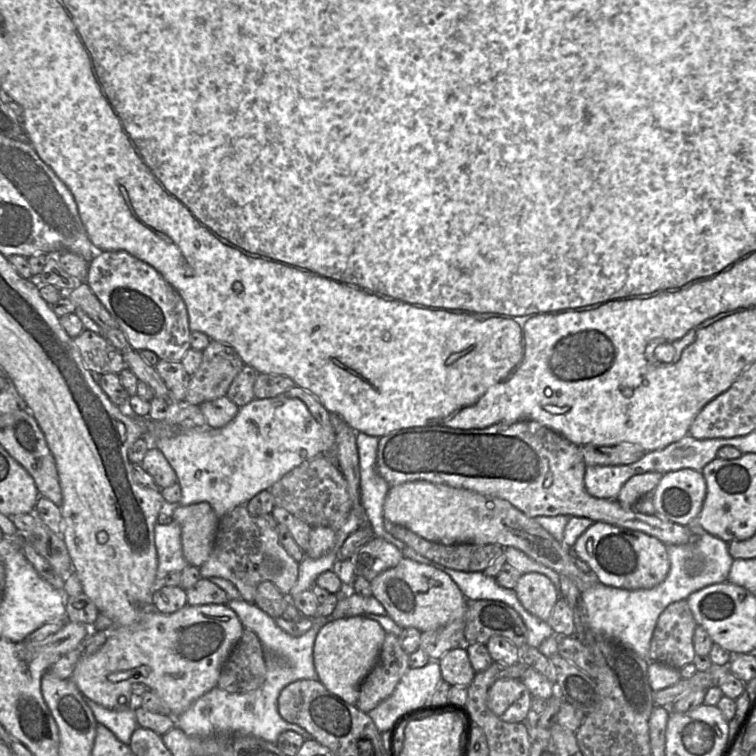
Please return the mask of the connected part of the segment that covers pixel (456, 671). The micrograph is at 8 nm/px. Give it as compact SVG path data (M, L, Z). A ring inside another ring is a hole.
M466 645L449 650L438 663L443 681L451 686L468 687L476 674L470 663Z

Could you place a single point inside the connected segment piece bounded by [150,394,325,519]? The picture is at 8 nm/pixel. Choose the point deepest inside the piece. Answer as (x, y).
(226, 467)

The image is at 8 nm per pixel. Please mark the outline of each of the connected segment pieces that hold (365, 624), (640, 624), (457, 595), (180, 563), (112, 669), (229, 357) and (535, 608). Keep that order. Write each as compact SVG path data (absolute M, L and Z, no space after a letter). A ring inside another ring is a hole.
M364 615L327 623L318 632L313 647L313 662L318 680L344 702L356 705L360 685L376 665L385 636L382 626Z
M696 522L689 527L695 536L695 546L692 544L666 545L670 559L670 570L666 579L659 585L650 589L627 590L606 586L599 581L591 588L582 592L589 623L596 633L609 635L632 648L640 657L649 660L650 641L660 614L666 607L674 602L686 599L690 594L712 584L727 581L734 558L728 551L728 543L709 534Z
M404 557L397 566L371 580L370 585L372 596L402 629L412 627L425 632L436 630L460 617L466 621L467 599L448 574L432 566Z
M176 521L168 525L157 523L154 527L158 568L155 590L164 586L165 577L171 572L182 572L190 566L183 555L181 527Z
M227 604L186 605L172 614L163 614L151 608L133 626L115 628L99 651L81 657L71 680L84 697L118 711L135 707L133 685L144 684L167 705L171 716L177 718L197 699L217 686L221 669L243 631L242 622Z
M211 340L202 351L199 368L190 376L185 402L201 405L225 396L243 366L244 362L233 347Z
M537 572L522 574L514 590L523 607L544 621L550 618L559 599L559 592L553 582Z

